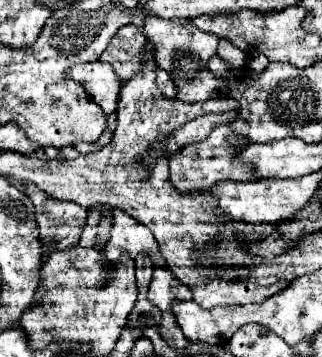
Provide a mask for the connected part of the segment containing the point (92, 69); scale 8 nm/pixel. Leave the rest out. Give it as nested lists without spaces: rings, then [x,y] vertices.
[[[88,62],[76,64],[66,70],[66,80],[78,82],[88,98],[96,102],[106,116],[114,114],[118,108],[118,94],[120,94],[120,78],[116,76],[114,68],[106,62]]]

